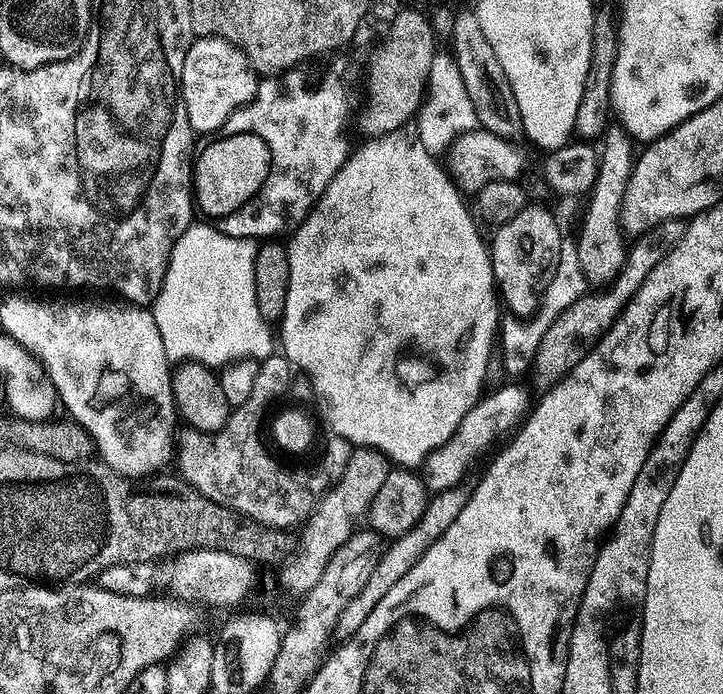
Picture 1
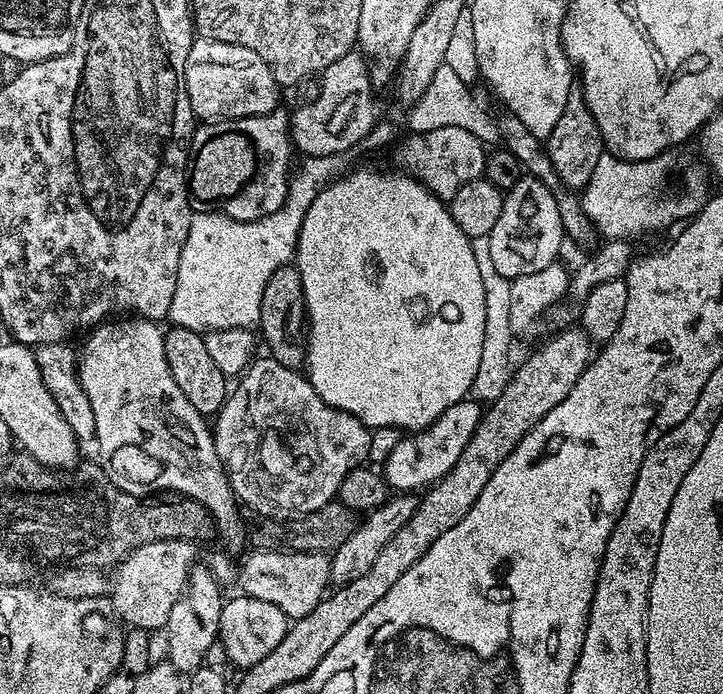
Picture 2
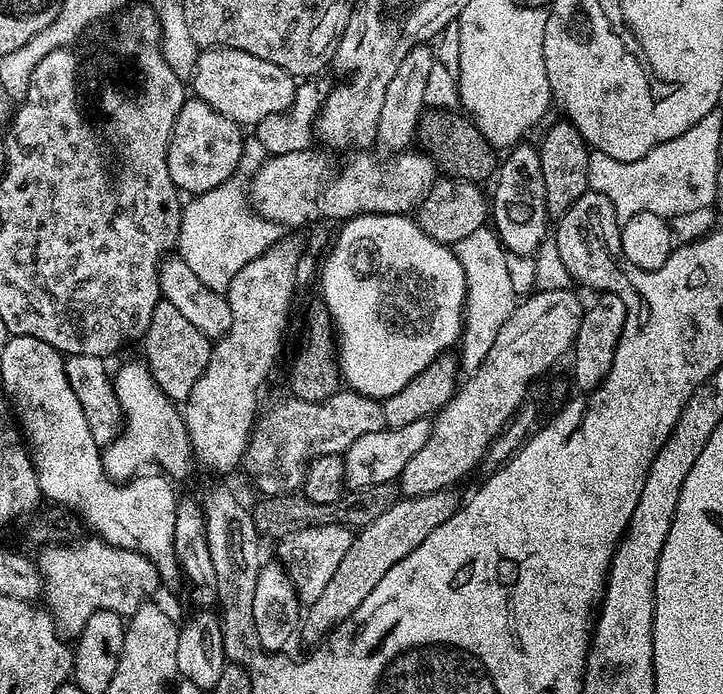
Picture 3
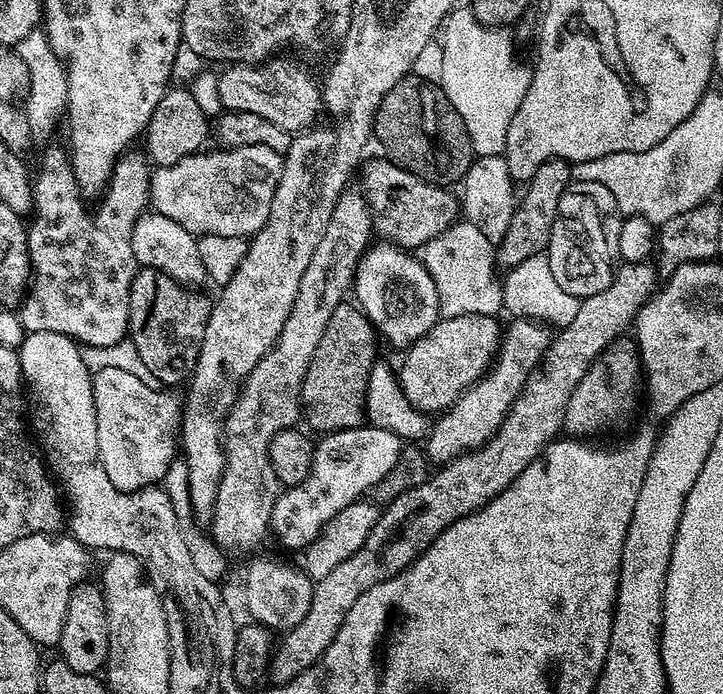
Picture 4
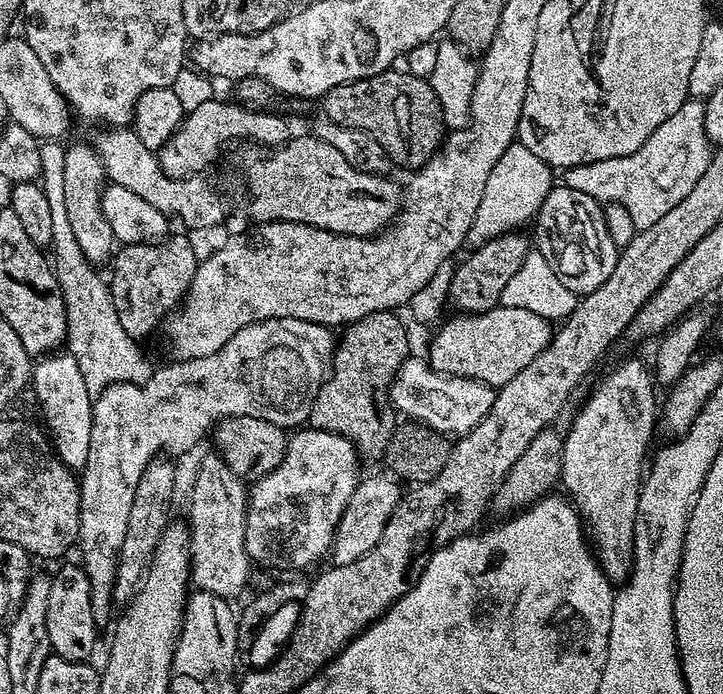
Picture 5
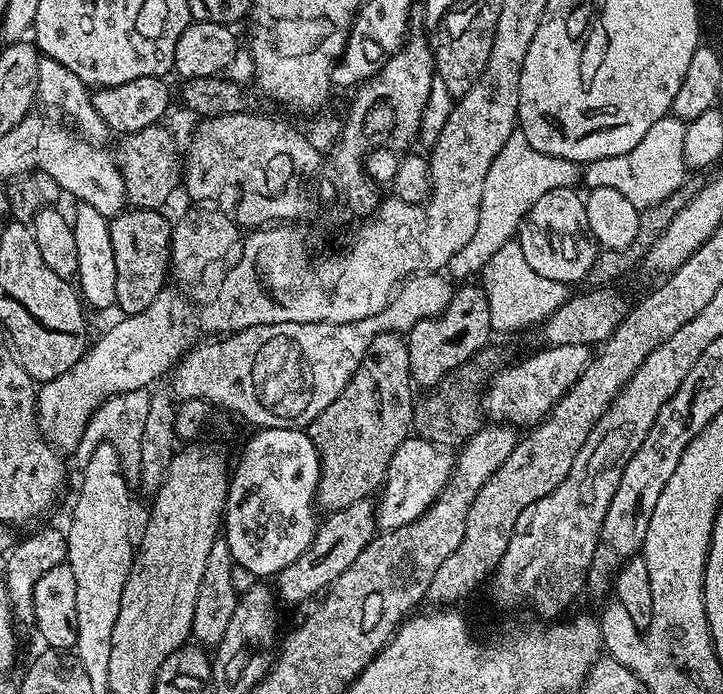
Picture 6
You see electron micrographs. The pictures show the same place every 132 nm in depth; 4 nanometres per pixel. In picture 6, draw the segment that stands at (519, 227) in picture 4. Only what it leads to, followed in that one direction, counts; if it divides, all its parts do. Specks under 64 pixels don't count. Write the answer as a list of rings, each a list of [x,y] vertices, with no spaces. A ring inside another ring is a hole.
[[[464,282],[453,291],[444,312],[417,324],[406,333],[406,343],[410,354],[409,377],[417,389],[435,389],[450,373],[469,360],[483,348],[489,347],[494,333],[490,322],[490,308],[486,302],[483,287],[476,282]]]

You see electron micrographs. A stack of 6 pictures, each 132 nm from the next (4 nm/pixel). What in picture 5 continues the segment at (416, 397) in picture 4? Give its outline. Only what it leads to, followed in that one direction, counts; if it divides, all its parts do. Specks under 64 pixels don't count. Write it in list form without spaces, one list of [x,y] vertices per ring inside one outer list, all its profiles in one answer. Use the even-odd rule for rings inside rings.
[[[501,306],[453,317],[437,330],[426,353],[428,363],[435,372],[474,378],[497,390],[548,348],[554,331],[551,321],[530,310],[518,309],[518,306]]]

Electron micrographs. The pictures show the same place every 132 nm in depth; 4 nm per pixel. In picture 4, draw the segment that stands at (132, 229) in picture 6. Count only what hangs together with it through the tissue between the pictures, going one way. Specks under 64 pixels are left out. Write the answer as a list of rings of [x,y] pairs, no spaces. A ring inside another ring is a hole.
[[[141,267],[130,282],[128,336],[153,381],[164,386],[176,386],[172,384],[180,384],[183,380],[185,383],[202,350],[212,304],[206,297],[195,296],[192,292],[195,291],[153,268]]]

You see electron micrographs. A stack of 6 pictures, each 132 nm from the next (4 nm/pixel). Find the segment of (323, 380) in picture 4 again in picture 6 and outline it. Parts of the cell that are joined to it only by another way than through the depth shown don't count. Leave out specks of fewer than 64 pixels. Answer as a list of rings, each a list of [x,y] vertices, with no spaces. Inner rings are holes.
[[[395,332],[378,333],[370,342],[369,348],[360,359],[358,370],[350,378],[342,394],[338,394],[338,398],[334,398],[334,402],[330,402],[330,406],[326,406],[326,410],[322,410],[322,414],[318,414],[318,418],[314,418],[308,425],[306,431],[316,446],[318,457],[318,500],[321,505],[329,504],[327,507],[332,510],[345,508],[348,504],[369,499],[383,485],[390,458],[394,458],[394,450],[398,450],[398,446],[402,446],[402,442],[413,431],[414,385],[408,374],[409,366],[410,354],[405,337]]]

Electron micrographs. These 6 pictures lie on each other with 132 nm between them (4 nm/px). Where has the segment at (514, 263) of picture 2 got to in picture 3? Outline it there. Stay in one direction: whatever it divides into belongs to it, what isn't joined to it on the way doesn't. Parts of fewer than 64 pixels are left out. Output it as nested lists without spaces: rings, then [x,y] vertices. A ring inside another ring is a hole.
[[[521,142],[503,157],[498,168],[498,175],[495,177],[494,185],[496,189],[490,192],[490,220],[494,225],[494,231],[499,236],[500,241],[513,256],[532,256],[540,249],[540,245],[545,243],[547,234],[550,232],[549,217],[546,215],[544,206],[544,190],[539,179],[534,178],[534,170],[540,167],[540,153],[535,147],[532,148],[528,142]]]

